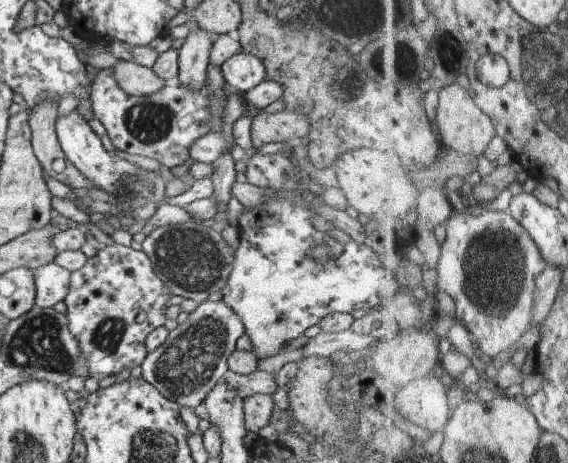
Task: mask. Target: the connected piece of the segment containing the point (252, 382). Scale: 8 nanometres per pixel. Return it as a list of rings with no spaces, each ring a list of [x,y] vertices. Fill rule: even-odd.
[[[259,369],[250,375],[238,375],[229,371],[225,380],[228,386],[234,388],[238,392],[238,396],[242,396],[244,399],[257,393],[272,396],[278,387],[276,374]]]

